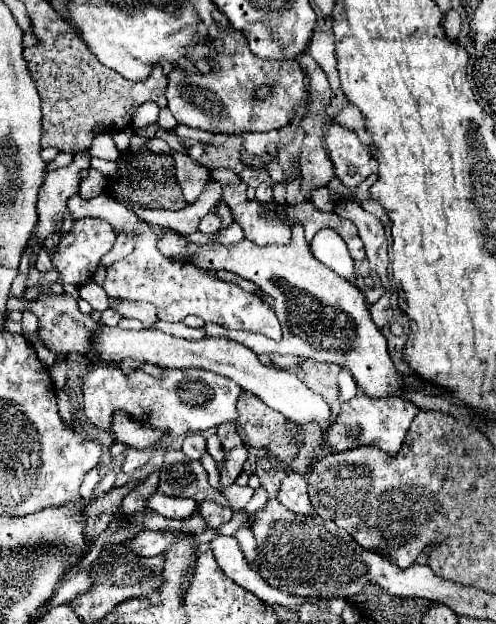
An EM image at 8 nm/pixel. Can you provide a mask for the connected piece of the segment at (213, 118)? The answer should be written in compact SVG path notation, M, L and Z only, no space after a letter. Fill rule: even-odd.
M218 25L218 39L224 43L222 57L210 57L218 69L208 73L200 71L170 71L168 73L168 109L180 125L220 131L220 133L246 133L246 131L270 131L286 125L292 119L294 107L299 105L305 93L304 73L294 59L266 61L258 59L246 47L246 39L240 31L226 31ZM262 83L274 85L274 93L268 99L256 99L254 93Z

